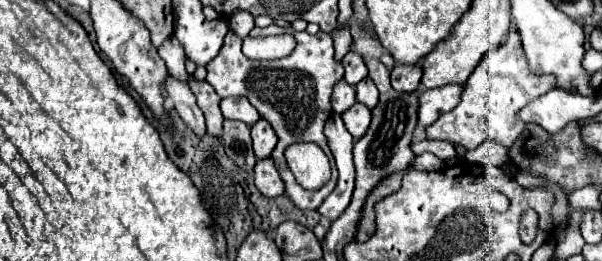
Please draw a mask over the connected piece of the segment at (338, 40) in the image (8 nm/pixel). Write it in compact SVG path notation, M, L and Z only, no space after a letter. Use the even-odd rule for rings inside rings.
M351 25L333 29L333 31L331 31L331 37L333 37L333 45L335 45L335 59L341 61L343 55L351 51L351 43L353 43L353 37L351 37Z

